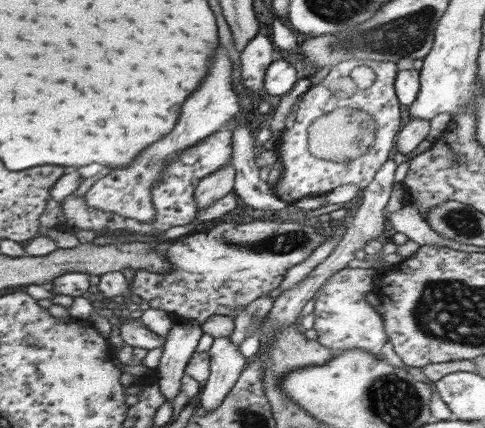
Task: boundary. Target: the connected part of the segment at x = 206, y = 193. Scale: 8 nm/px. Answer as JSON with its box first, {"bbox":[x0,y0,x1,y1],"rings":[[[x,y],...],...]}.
{"bbox":[195,163,237,209],"rings":[[[230,163],[202,179],[195,194],[198,209],[210,207],[215,201],[225,198],[235,189],[236,178],[237,169]]]}

